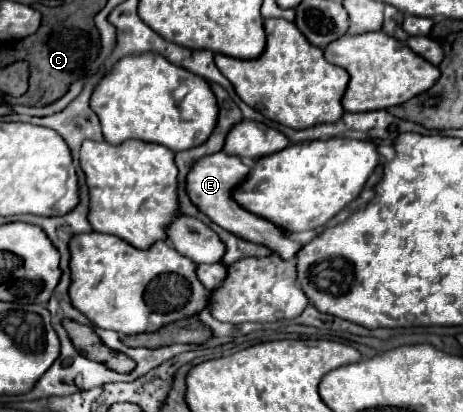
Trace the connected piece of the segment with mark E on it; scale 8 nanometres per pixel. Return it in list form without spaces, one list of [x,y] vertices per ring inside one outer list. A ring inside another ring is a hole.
[[[215,152],[211,156],[203,156],[191,166],[191,170],[185,178],[187,196],[217,226],[221,226],[221,228],[225,228],[225,230],[229,230],[235,236],[241,236],[245,240],[265,244],[271,252],[277,252],[281,258],[293,258],[297,254],[297,250],[301,248],[299,242],[289,240],[281,228],[273,226],[271,222],[265,222],[259,216],[249,214],[235,200],[231,200],[231,190],[237,186],[237,182],[241,182],[245,178],[245,174],[249,174],[249,170],[251,168],[241,158],[225,154],[225,152]]]

